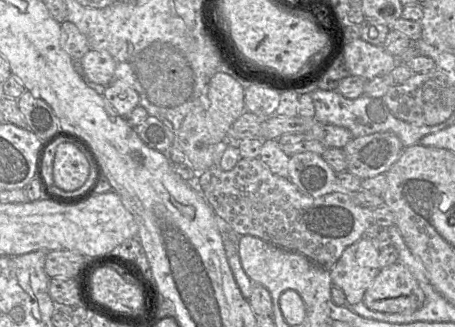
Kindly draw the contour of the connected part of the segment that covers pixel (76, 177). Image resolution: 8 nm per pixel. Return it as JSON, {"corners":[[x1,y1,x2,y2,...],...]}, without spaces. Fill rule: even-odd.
{"corners":[[69,143,57,144,52,164,53,185,65,191,85,190,97,183,89,154]]}

